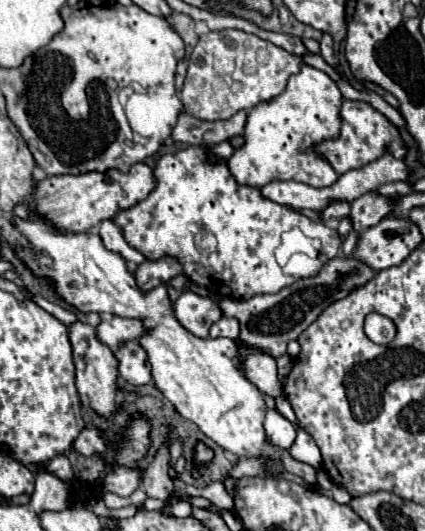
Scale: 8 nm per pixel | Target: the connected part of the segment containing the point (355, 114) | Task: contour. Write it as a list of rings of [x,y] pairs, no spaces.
[[[344,100],[342,110],[340,110],[340,116],[342,116],[340,136],[338,138],[322,140],[316,146],[316,152],[322,154],[336,172],[344,174],[348,170],[364,168],[366,164],[378,160],[384,154],[386,148],[388,148],[388,152],[394,158],[398,158],[398,160],[404,160],[406,158],[408,148],[406,148],[404,138],[400,136],[400,130],[384,114],[380,114],[378,110],[374,110],[370,104],[356,102],[356,100]]]

